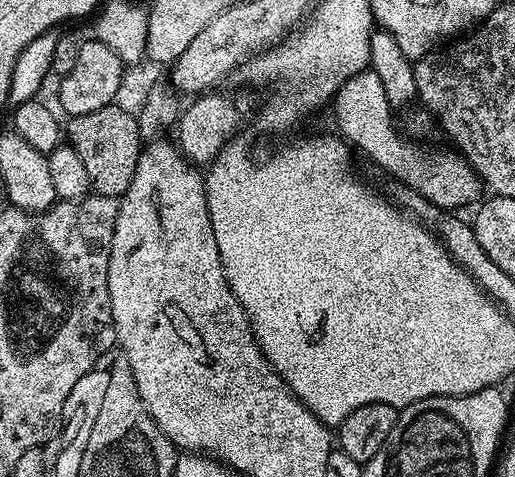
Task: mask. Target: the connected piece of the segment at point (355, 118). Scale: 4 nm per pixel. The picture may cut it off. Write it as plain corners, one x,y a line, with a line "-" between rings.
372,69
356,73
344,82
333,95
331,106
337,133
357,151
362,150
378,167
390,174
391,179
414,188
444,210
462,210
462,207
481,199
483,183
467,159
452,150
426,148
414,142
415,139
408,140
398,134
392,120
394,108
389,104
382,80

